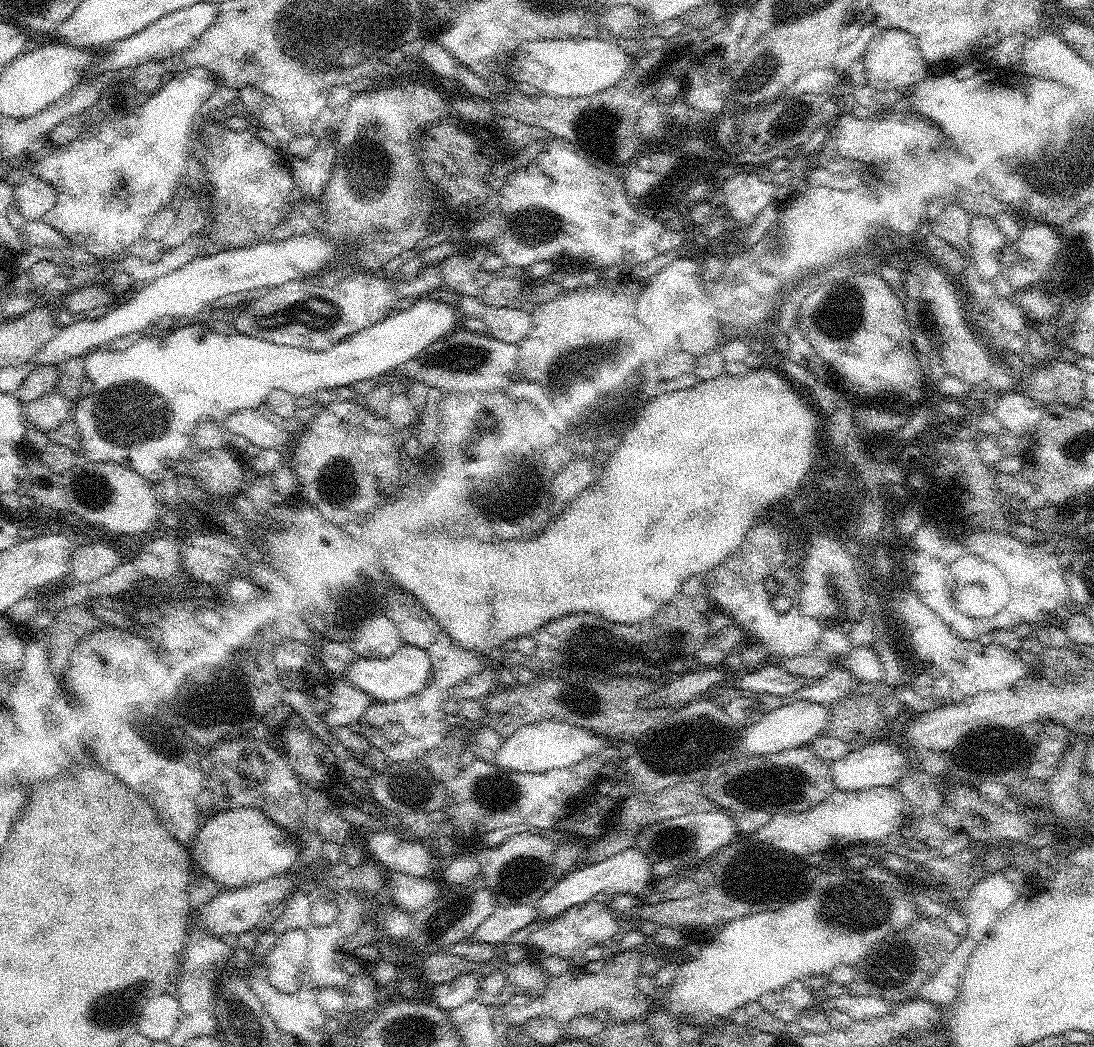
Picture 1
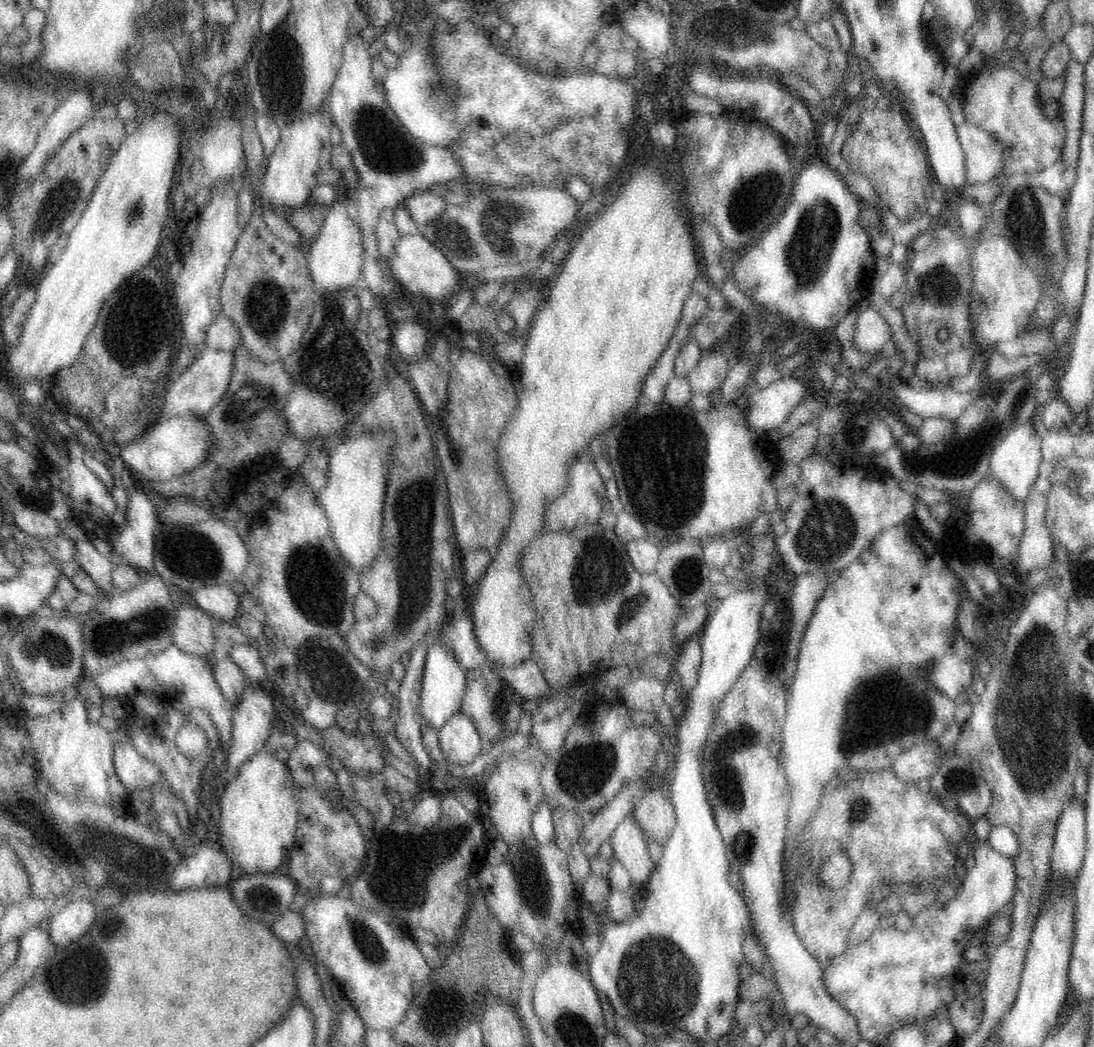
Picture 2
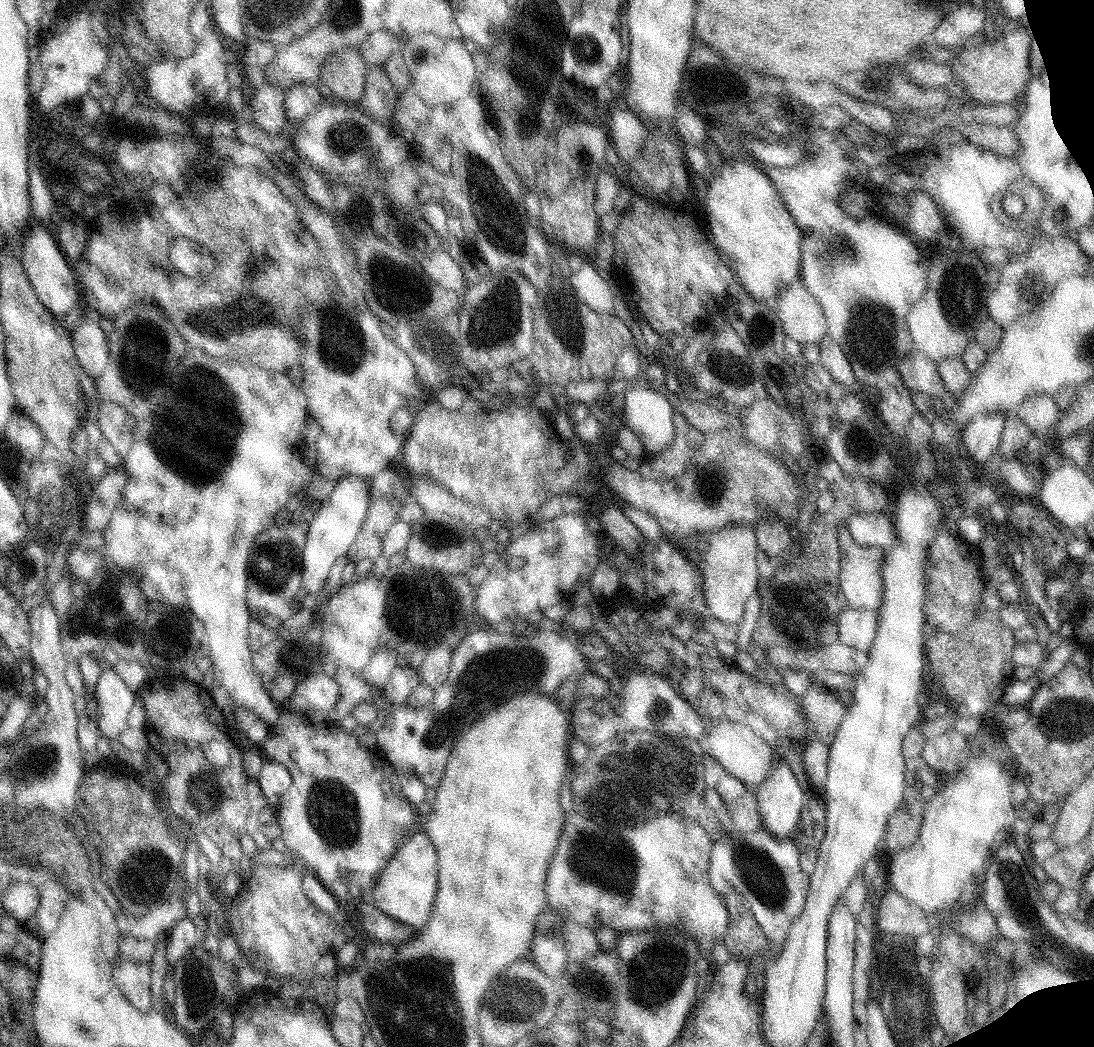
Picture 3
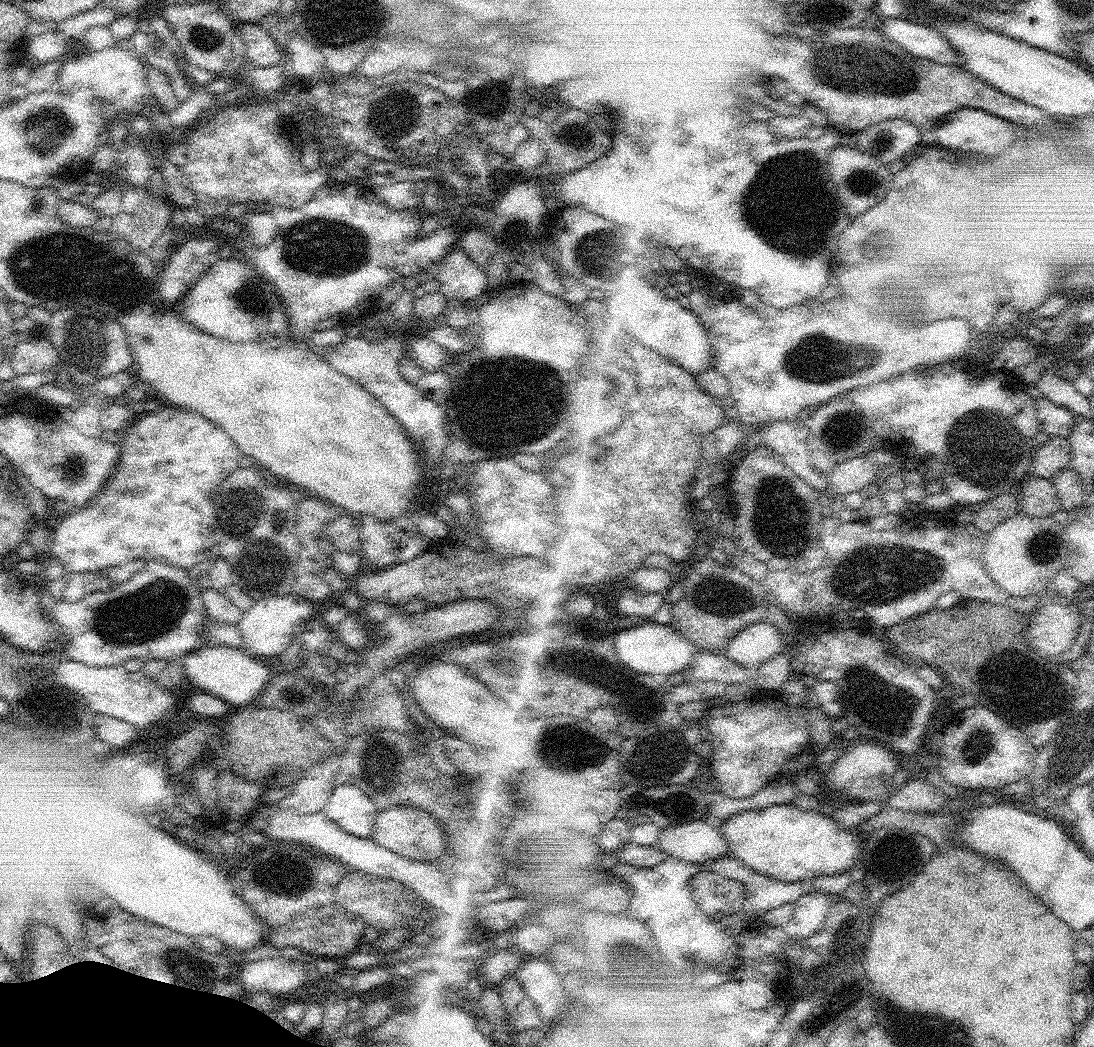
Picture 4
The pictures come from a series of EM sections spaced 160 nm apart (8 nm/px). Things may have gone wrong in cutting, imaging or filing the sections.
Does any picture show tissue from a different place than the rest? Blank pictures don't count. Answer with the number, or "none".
none

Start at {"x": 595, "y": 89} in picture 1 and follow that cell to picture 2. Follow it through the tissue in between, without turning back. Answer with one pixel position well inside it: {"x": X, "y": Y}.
{"x": 1015, "y": 462}

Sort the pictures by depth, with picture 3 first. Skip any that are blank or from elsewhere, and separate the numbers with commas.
3, 4, 2, 1

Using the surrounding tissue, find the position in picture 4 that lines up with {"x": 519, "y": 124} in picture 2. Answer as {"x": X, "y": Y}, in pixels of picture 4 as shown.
{"x": 146, "y": 497}

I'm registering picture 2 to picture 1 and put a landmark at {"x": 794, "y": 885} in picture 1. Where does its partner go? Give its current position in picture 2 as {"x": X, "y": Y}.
{"x": 132, "y": 291}

